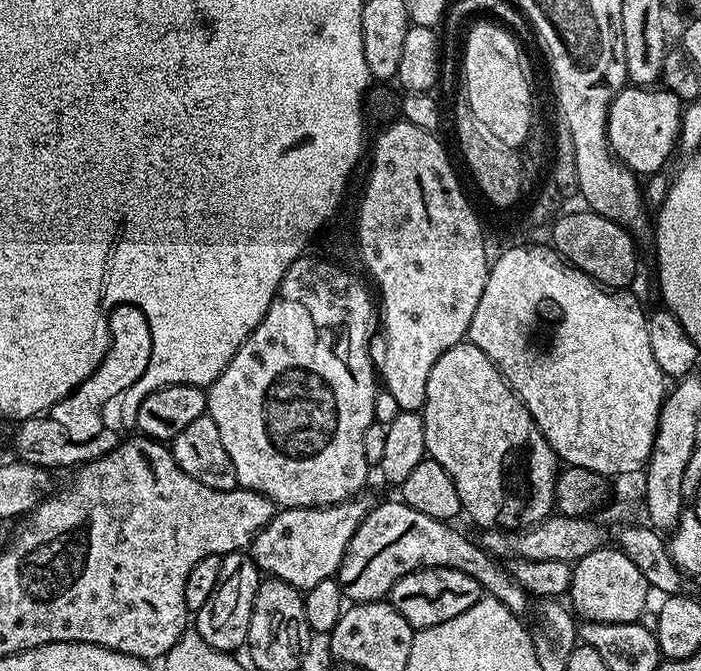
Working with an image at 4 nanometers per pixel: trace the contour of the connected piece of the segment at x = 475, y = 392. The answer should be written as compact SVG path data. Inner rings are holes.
M461 342L446 350L426 382L426 402L422 409L426 426L427 455L437 460L454 478L463 515L469 516L480 530L523 530L540 524L553 515L556 506L556 477L558 457L546 442L542 430L534 422L530 410L516 396L515 390L504 381L504 376L470 342Z

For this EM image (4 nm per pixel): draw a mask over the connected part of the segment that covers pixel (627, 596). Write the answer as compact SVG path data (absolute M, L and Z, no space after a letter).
M605 546L594 550L594 554L586 554L586 558L577 560L572 570L572 586L570 589L570 604L577 613L584 615L583 619L598 624L634 624L641 619L644 607L648 604L650 589L646 578L642 578L642 570L626 558L619 547Z

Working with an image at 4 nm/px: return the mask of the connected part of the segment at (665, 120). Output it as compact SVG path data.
M625 86L612 99L608 111L608 145L617 160L637 174L656 174L677 151L680 142L680 123L685 105L679 96L667 90L656 92L655 87Z

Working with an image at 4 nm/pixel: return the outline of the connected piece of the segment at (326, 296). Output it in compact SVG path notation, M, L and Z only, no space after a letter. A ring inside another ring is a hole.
M302 254L292 263L290 270L286 270L262 322L258 322L250 338L242 342L238 354L234 354L226 370L222 370L217 380L206 389L208 393L206 414L214 418L214 426L218 426L222 446L226 446L226 454L230 454L230 462L234 462L237 485L242 488L252 488L255 492L271 498L273 504L284 508L325 508L331 504L341 504L343 500L351 500L359 493L356 491L367 482L370 472L366 454L362 454L362 438L368 427L374 423L374 398L378 391L378 376L374 371L374 360L372 364L371 358L368 357L368 327L372 324L372 300L368 297L363 282L358 277L351 276L346 269L339 268L328 260L319 260L316 256L308 255Z

